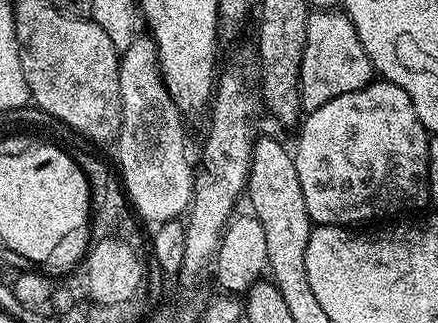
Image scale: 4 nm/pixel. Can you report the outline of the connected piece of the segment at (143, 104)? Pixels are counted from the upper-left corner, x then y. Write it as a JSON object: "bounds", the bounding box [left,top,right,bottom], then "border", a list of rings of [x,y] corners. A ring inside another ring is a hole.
{"bounds":[119,36,196,224],"border":[[[137,36],[119,59],[121,80],[121,128],[119,166],[121,185],[134,213],[144,223],[158,224],[180,217],[191,205],[196,171],[187,159],[187,138],[183,135],[184,115],[169,96],[159,71],[159,50],[155,39]]]}

